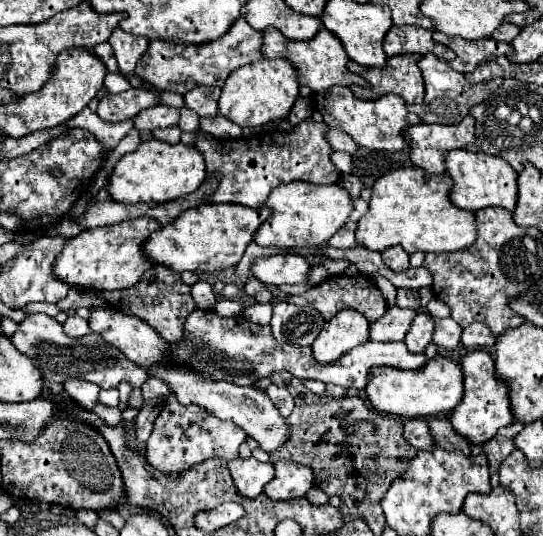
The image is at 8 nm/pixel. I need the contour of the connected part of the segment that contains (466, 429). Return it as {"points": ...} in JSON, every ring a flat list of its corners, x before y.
{"points":[[471,351,459,359,463,371,465,393,461,403,449,413,449,421,457,433,461,433,471,445,483,445,495,437,497,429,511,425,513,415,509,409,509,389,495,379,495,365,487,351]]}

